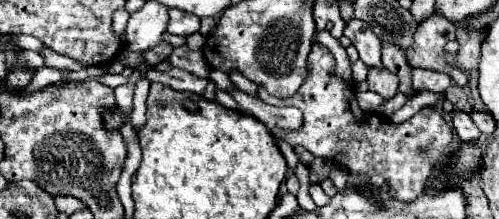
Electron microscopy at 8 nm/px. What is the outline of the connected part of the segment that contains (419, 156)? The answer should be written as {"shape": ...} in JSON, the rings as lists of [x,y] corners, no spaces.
{"shape":[[[313,43],[313,49],[307,57],[307,77],[295,97],[279,99],[265,93],[265,89],[259,89],[261,101],[275,107],[293,105],[301,109],[305,119],[299,131],[273,129],[273,135],[291,145],[303,145],[315,157],[341,163],[351,173],[365,173],[365,177],[383,175],[393,197],[399,201],[413,201],[423,193],[433,165],[441,157],[443,147],[447,147],[451,141],[449,125],[445,123],[443,115],[431,107],[423,107],[417,115],[401,125],[393,125],[375,113],[369,115],[361,111],[353,87],[333,75],[333,65],[333,55],[321,43]]]}

